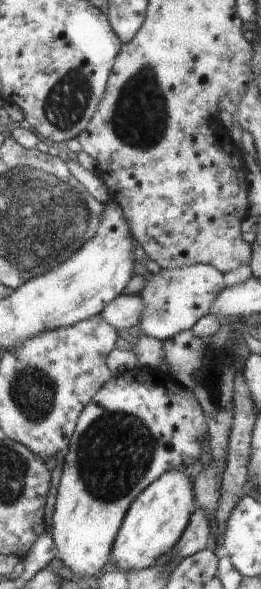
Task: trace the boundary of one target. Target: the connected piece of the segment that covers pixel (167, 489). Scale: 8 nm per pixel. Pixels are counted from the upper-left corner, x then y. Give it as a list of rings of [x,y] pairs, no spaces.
[[[183,471],[166,472],[160,480],[146,488],[129,508],[117,543],[113,544],[114,564],[123,572],[153,568],[156,561],[169,553],[185,533],[197,506],[193,481]]]

